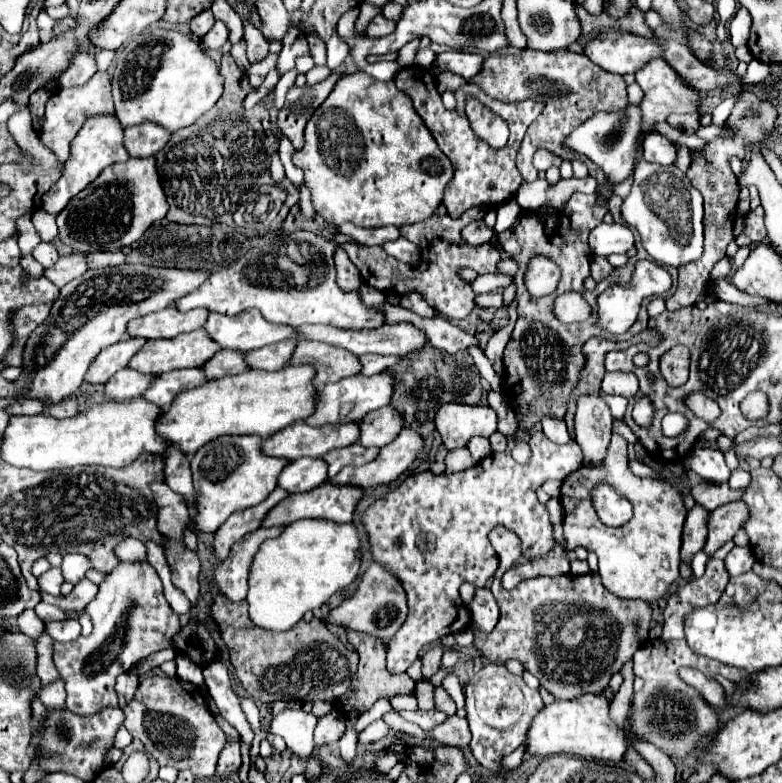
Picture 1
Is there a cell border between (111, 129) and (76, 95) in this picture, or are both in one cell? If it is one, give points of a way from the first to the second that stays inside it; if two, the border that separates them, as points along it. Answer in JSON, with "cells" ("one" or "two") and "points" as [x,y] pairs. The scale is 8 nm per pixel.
{"cells":"two","points":[[63,166],[68,160],[68,155],[70,155],[71,142],[89,118],[96,115],[114,116]]}

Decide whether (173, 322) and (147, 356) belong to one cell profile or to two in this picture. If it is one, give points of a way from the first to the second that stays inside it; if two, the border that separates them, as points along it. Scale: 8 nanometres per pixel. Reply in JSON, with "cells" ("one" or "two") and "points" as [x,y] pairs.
{"cells":"two","points":[[146,340],[175,338],[175,336],[179,336],[179,334],[189,333],[193,330],[204,328]]}

